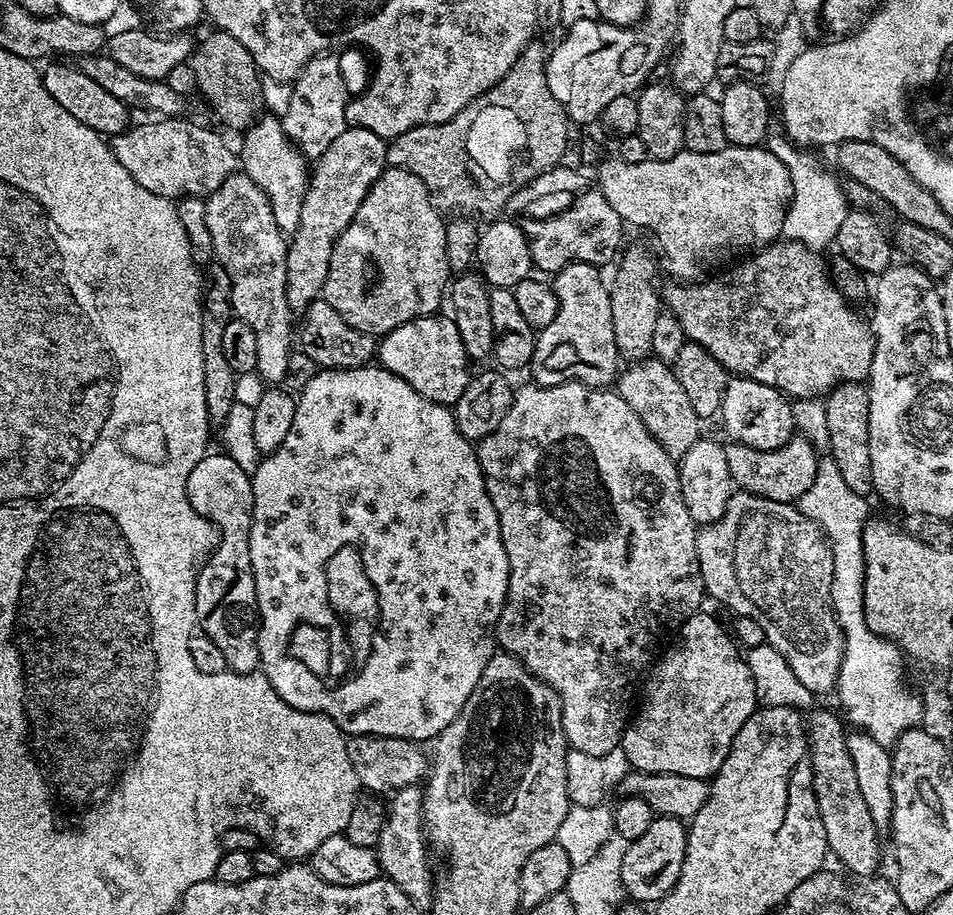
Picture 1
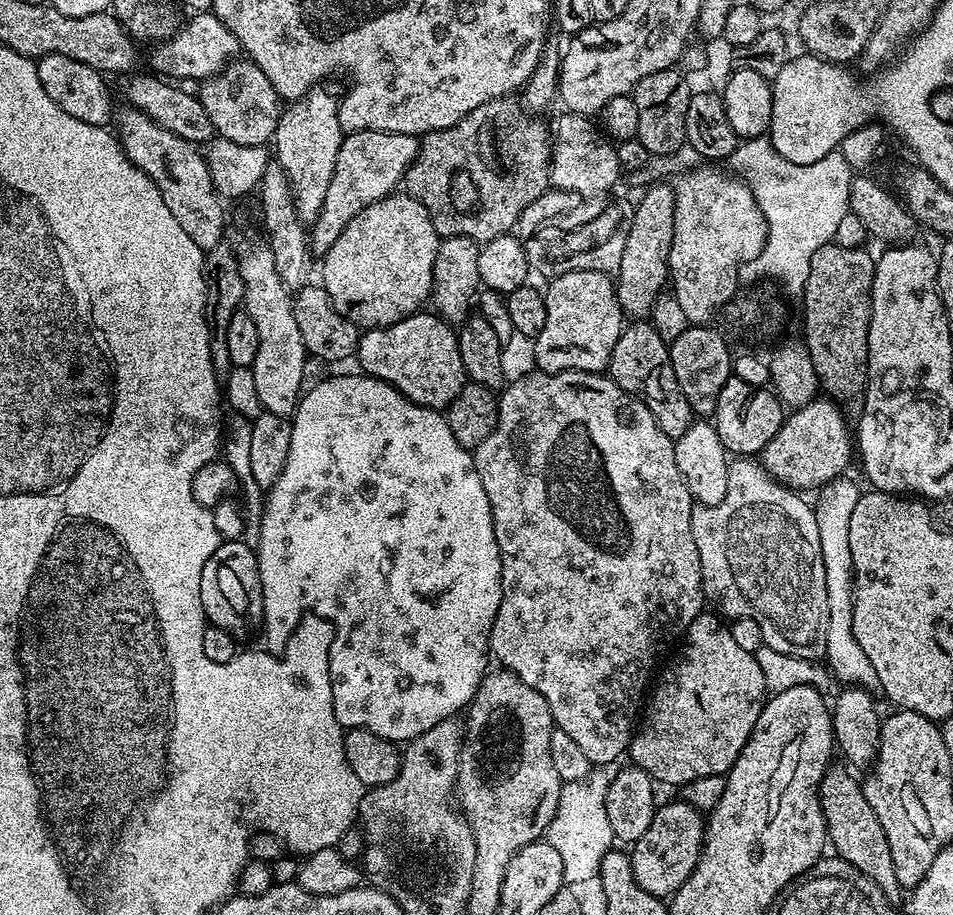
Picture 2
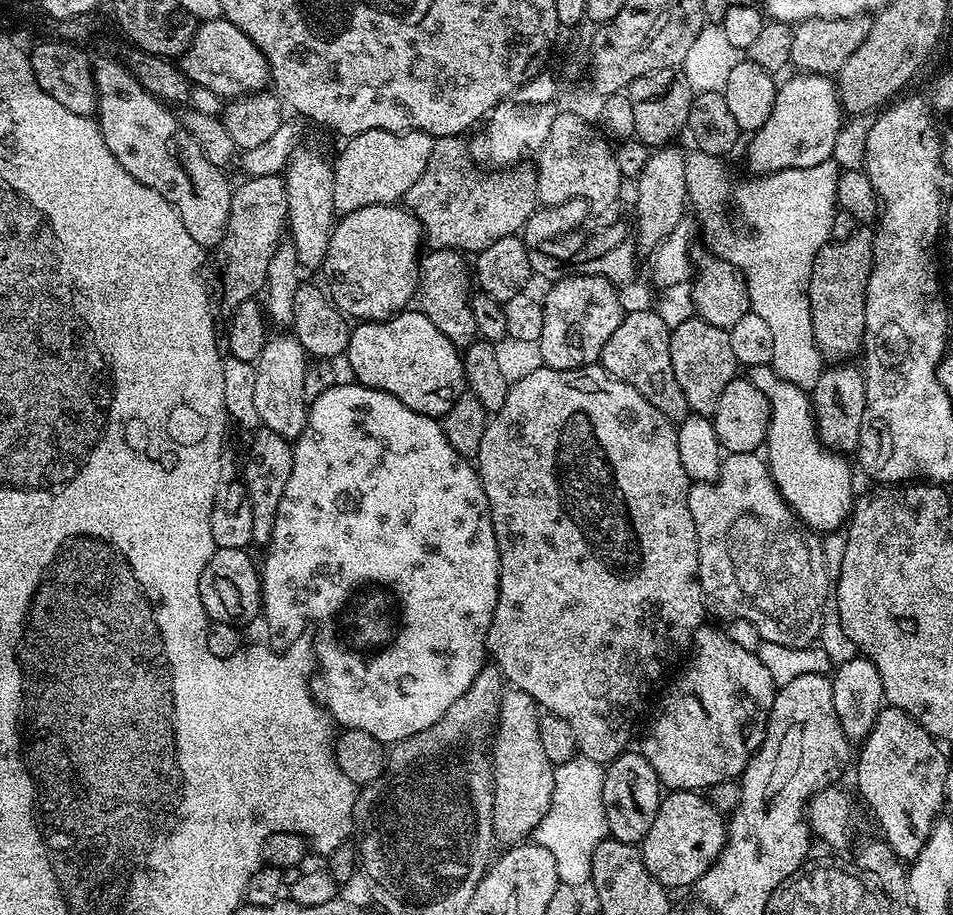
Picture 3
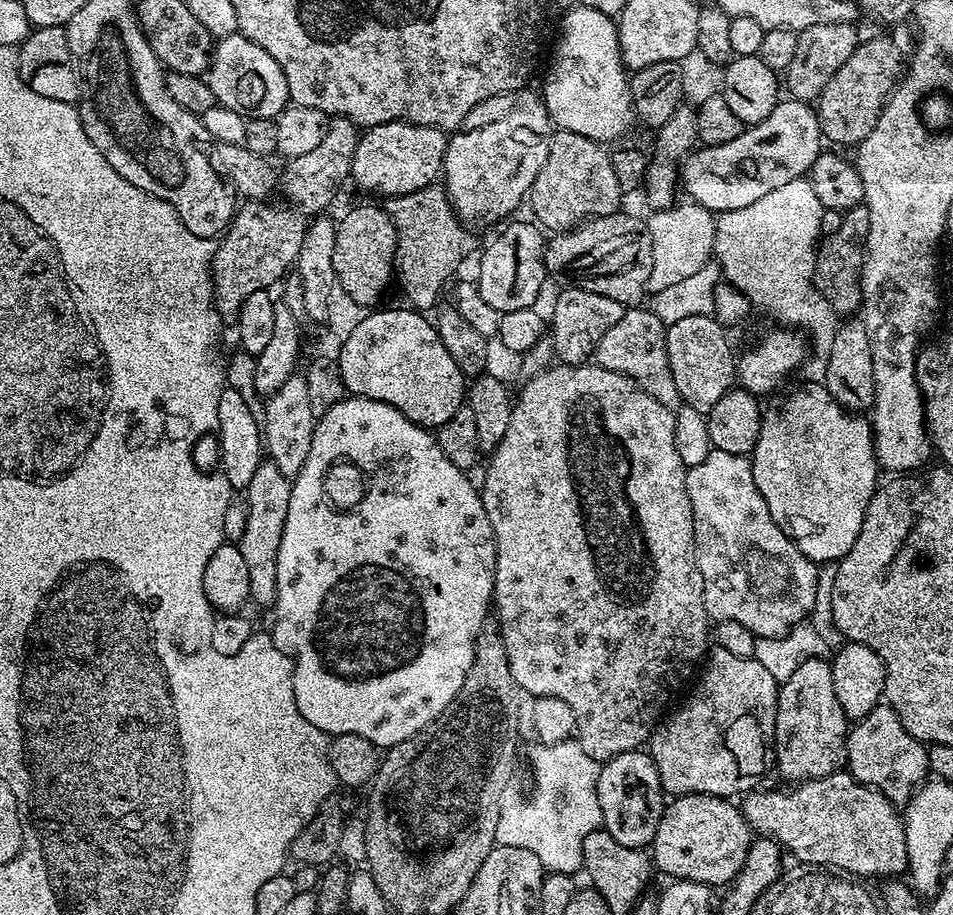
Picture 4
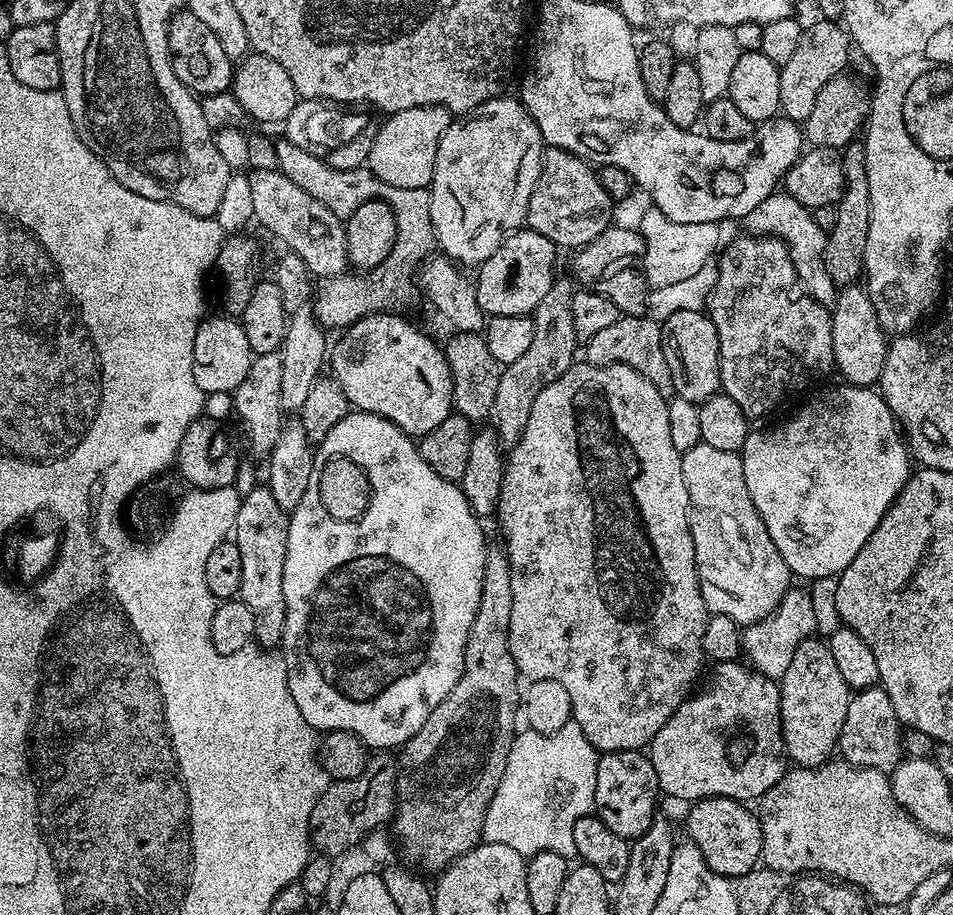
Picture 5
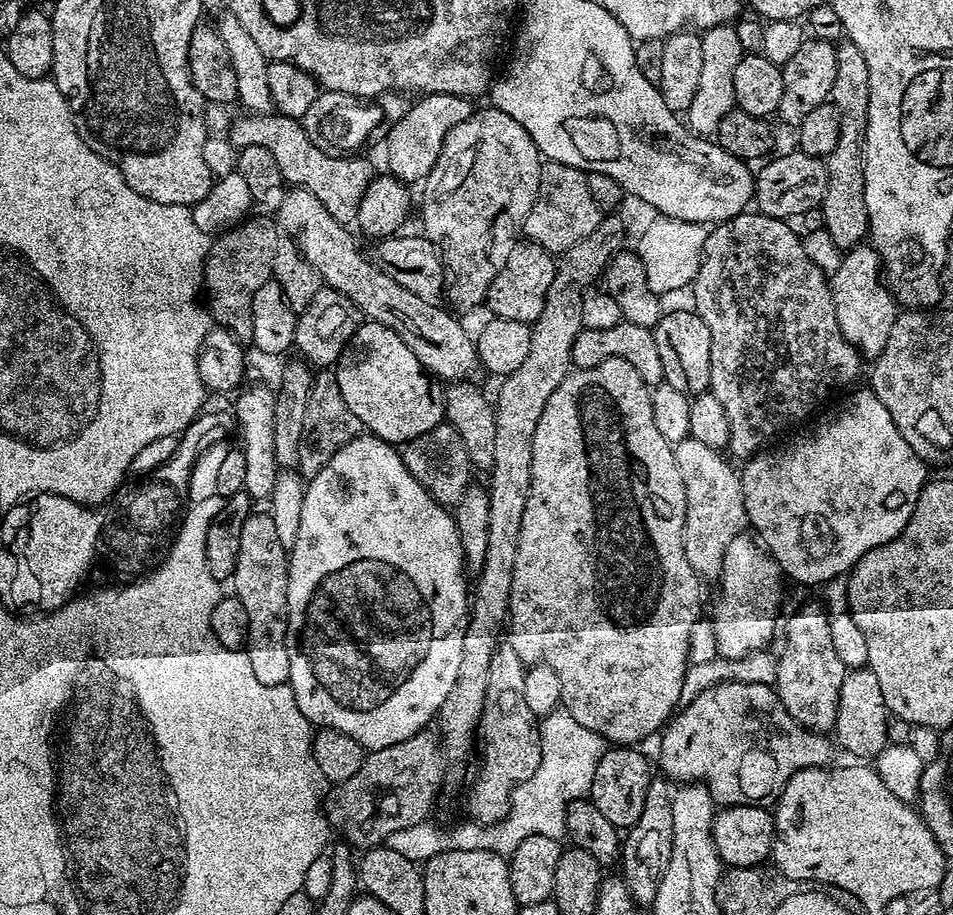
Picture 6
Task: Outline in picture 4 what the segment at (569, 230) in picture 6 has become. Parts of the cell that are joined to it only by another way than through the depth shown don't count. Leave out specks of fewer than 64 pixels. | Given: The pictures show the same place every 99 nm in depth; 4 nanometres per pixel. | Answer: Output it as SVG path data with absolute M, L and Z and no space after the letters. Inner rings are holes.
M553 131L550 142L550 154L546 154L546 162L542 170L538 170L538 178L534 178L532 190L528 193L526 200L532 203L532 212L535 223L541 229L552 234L559 234L569 231L578 224L593 218L603 218L605 216L615 216L621 211L620 196L621 191L618 186L618 178L614 175L612 158L607 148L599 140L591 140L582 134L573 132Z

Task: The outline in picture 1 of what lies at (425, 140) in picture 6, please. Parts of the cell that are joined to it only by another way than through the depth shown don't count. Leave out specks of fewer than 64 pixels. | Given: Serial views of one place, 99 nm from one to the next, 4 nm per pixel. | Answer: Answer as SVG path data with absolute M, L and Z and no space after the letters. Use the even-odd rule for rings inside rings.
M351 126L342 134L338 134L338 138L334 138L334 142L330 142L326 154L322 154L319 160L315 161L308 177L308 189L302 202L302 215L298 217L298 230L291 233L290 239L287 241L286 302L288 309L293 314L302 314L308 309L310 302L321 299L326 274L330 270L330 254L334 254L334 246L338 242L342 230L346 230L346 226L350 226L354 214L358 214L358 206L362 206L362 198L366 198L370 186L374 186L374 182L378 182L378 178L387 167L389 167L389 162L386 141L370 130Z

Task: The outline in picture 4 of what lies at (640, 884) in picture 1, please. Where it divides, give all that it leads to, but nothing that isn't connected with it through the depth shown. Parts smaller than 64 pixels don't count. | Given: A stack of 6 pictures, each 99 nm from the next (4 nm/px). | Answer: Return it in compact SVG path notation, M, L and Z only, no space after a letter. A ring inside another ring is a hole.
M693 792L691 796L675 797L665 807L658 822L658 830L650 845L650 859L657 873L665 872L676 880L693 880L699 884L728 886L735 881L743 868L754 839L754 830L731 799L723 796L707 796L704 792Z

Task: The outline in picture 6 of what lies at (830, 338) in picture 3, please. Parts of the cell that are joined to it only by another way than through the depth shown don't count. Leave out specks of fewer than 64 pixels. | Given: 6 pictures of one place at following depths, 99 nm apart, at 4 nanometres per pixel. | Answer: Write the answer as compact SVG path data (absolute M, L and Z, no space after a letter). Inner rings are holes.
M851 42L841 43L837 47L836 57L838 58L838 74L834 78L830 102L840 116L840 133L838 134L838 146L834 146L832 153L826 157L828 181L824 202L819 208L825 215L825 229L830 234L830 238L834 238L834 242L841 250L847 250L857 247L863 241L860 239L868 236L864 131L868 125L868 107L870 106L870 70L866 70L866 58L862 58L862 50L858 50L858 46L854 46Z

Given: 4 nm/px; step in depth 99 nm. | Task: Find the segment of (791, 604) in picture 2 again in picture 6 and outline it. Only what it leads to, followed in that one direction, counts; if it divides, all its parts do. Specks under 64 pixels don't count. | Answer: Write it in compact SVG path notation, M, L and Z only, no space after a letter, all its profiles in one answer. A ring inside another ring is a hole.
M691 438L678 442L672 449L674 458L678 462L678 474L682 474L682 482L686 490L688 505L684 515L684 549L686 550L686 562L695 570L701 578L719 577L724 565L724 552L730 546L734 537L741 535L749 527L746 506L742 498L742 486L740 485L740 473L734 467L731 468L729 457L723 451L715 452L710 446Z

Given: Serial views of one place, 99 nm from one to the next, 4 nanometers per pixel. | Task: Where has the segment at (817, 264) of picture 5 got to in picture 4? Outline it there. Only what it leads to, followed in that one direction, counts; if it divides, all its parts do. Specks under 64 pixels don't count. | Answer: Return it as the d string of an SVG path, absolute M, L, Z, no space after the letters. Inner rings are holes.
M811 179L791 180L786 182L786 186L778 186L778 190L770 190L770 194L762 194L758 202L742 206L742 210L719 213L716 216L716 237L712 248L723 279L744 293L752 301L753 309L761 308L762 311L769 312L780 323L777 325L806 333L810 351L804 357L802 373L804 372L803 379L809 384L819 384L826 378L826 362L830 362L830 346L834 346L834 334L838 327L836 312L812 280L818 241L822 236L819 228L821 211L818 194L814 194Z

